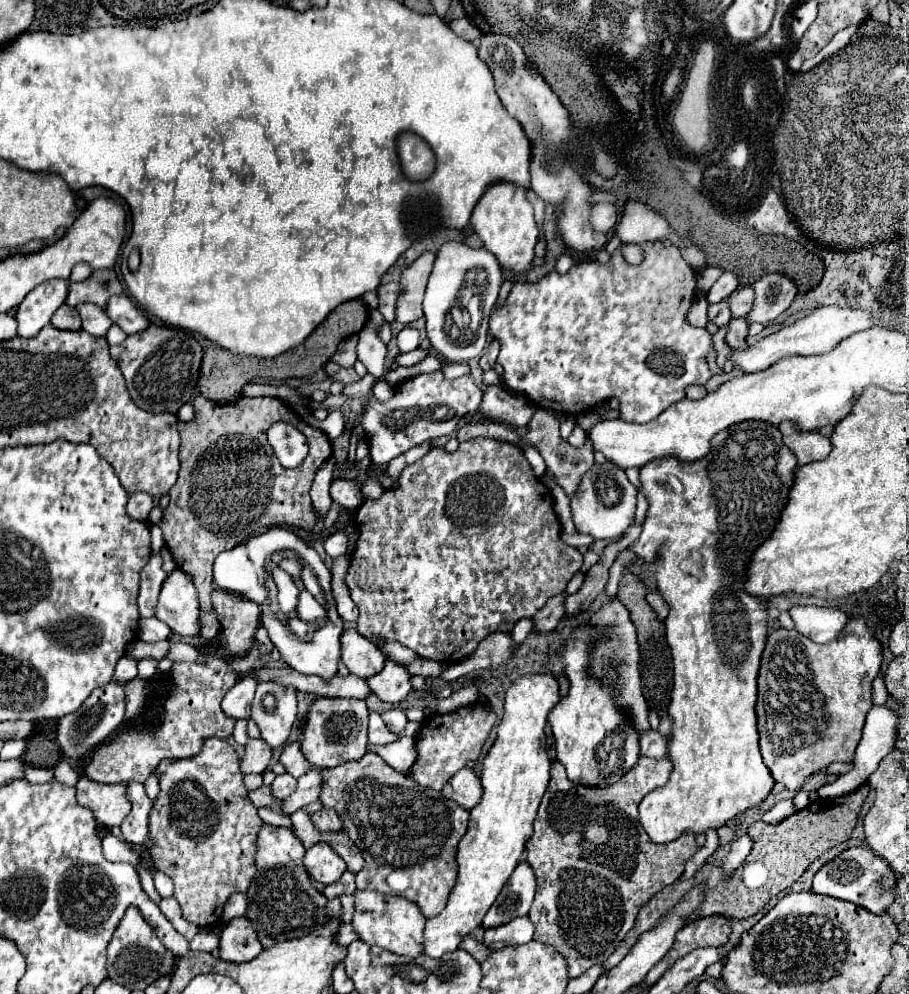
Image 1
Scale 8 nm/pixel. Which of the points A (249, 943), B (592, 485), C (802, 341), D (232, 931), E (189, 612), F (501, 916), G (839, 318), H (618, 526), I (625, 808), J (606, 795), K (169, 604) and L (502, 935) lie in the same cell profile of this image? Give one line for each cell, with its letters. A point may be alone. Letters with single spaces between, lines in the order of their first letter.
A D
B H
C G
E K
F
I J
L

